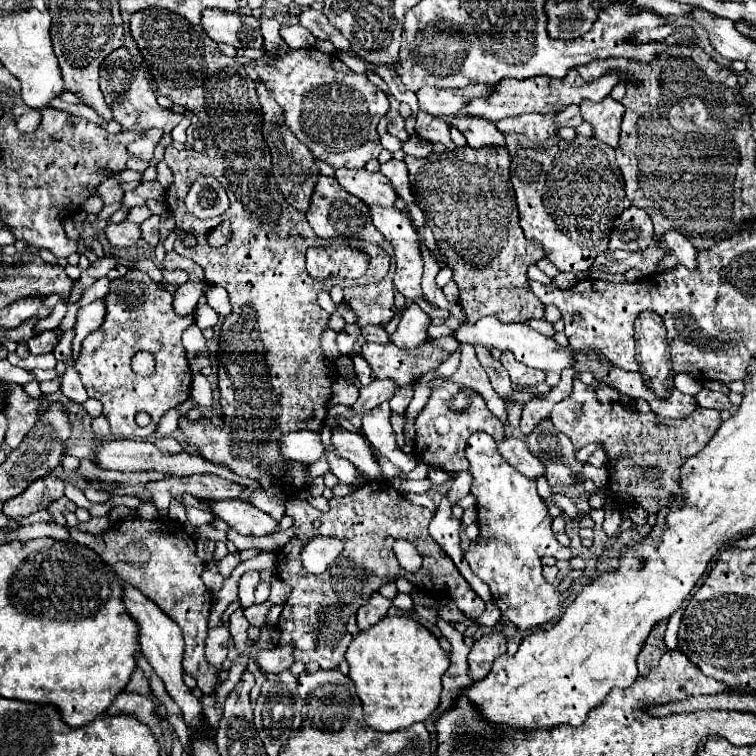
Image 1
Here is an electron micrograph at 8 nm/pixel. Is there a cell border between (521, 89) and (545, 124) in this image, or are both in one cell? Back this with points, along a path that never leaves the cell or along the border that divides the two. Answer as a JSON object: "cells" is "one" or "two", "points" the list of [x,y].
{"cells":"two","points":[[495,123],[499,122],[499,120],[503,120],[503,118],[515,117],[519,114],[548,114],[552,111],[560,111]]}

